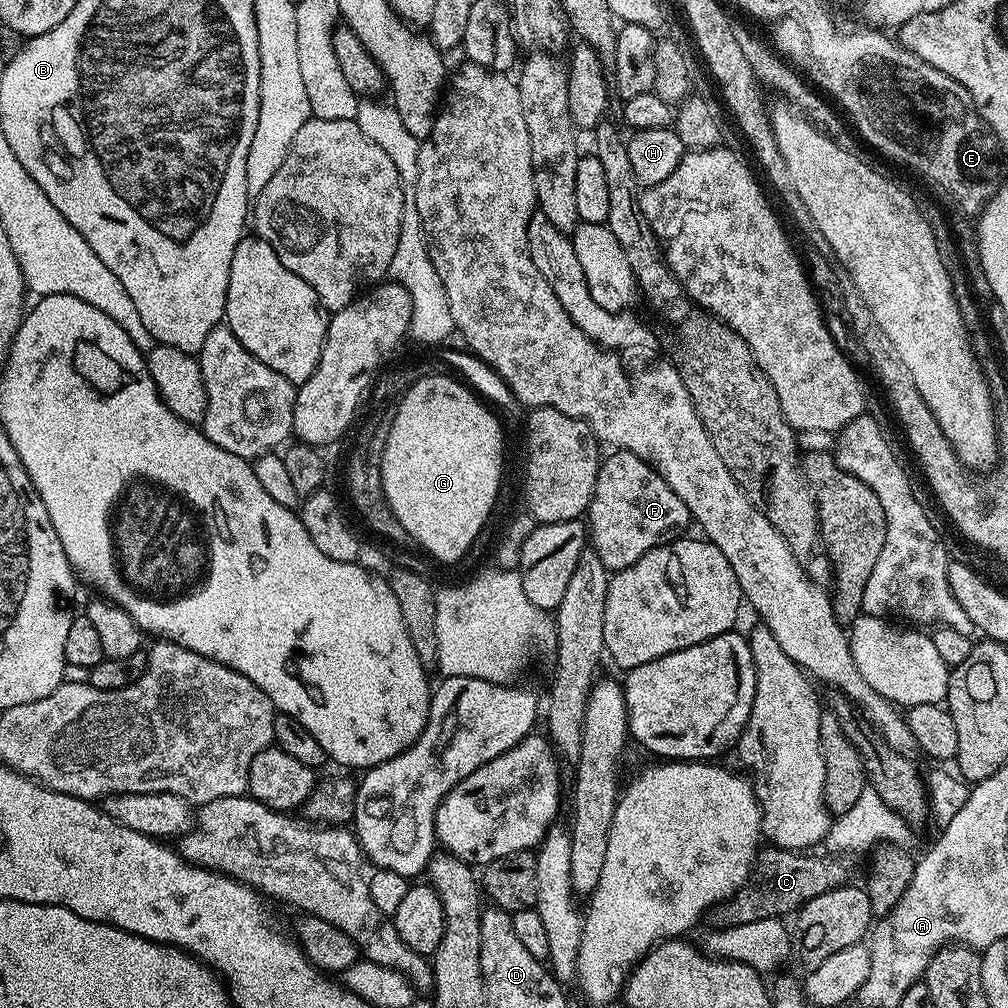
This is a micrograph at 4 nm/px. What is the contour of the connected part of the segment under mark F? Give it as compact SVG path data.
M612 450L609 453L609 456L607 453L600 461L594 494L586 513L586 528L590 533L590 546L598 558L602 558L602 566L606 566L609 573L615 574L626 570L626 566L634 566L634 562L638 562L638 558L642 558L642 554L650 549L677 539L678 534L683 533L680 531L687 524L693 523L693 518L686 502L682 502L682 498L670 490L668 483L657 474L652 465L632 452Z

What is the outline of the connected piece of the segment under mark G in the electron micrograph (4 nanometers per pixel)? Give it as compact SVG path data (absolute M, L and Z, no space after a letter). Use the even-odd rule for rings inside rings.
M449 376L424 377L409 386L396 408L380 462L388 508L411 539L444 564L462 559L475 542L476 535L483 530L496 504L500 475L504 472L504 432L496 412L468 384L459 379L451 380Z

